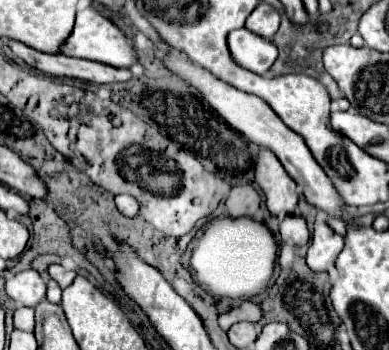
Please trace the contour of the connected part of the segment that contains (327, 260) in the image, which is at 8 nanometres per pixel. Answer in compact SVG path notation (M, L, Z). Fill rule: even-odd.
M318 222L314 226L312 234L312 244L306 254L306 264L312 272L334 272L334 260L344 248L344 238L336 234L328 224Z

